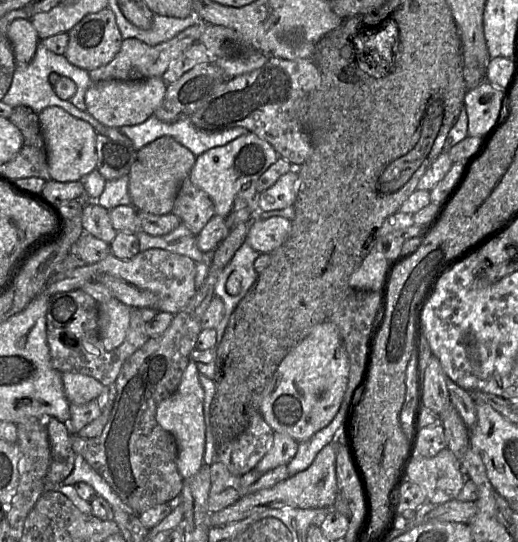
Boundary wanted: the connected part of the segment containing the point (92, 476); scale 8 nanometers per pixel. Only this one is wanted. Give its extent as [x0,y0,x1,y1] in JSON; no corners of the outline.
[54,454,137,515]

